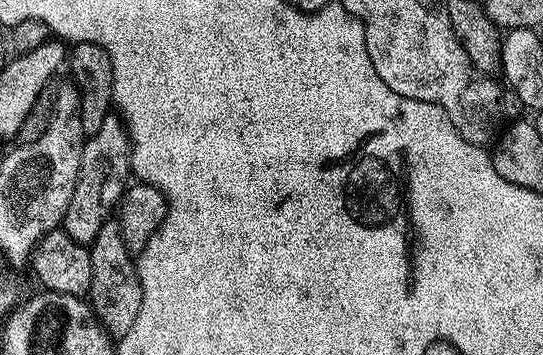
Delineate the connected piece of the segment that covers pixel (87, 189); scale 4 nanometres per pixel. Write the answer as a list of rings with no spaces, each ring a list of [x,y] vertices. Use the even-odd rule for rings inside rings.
[[[112,114],[105,118],[105,122],[101,122],[101,130],[97,130],[97,134],[84,139],[81,170],[77,174],[73,198],[69,198],[69,210],[65,210],[62,231],[67,232],[69,238],[73,238],[78,244],[92,244],[97,234],[101,234],[101,226],[112,219],[119,199],[129,187],[131,175],[131,139],[127,136],[122,119]]]

